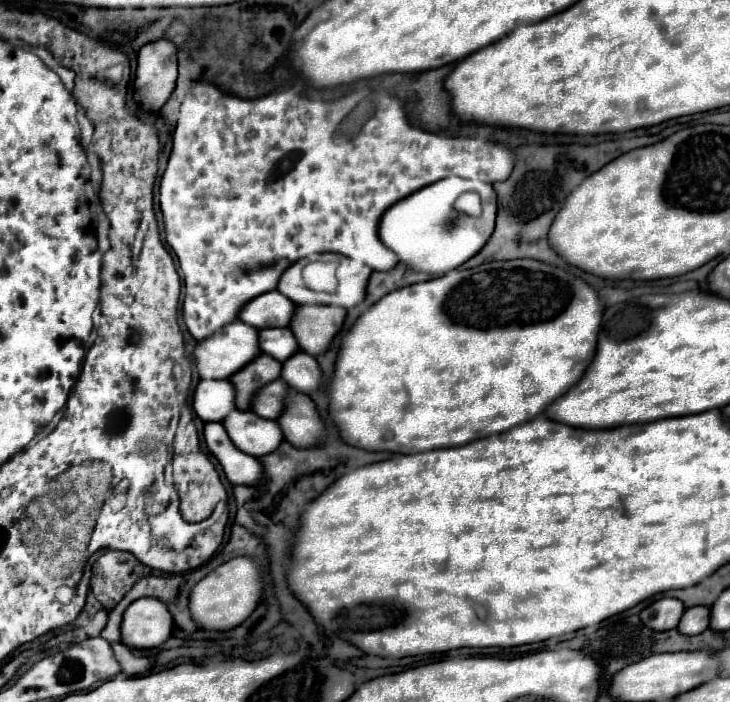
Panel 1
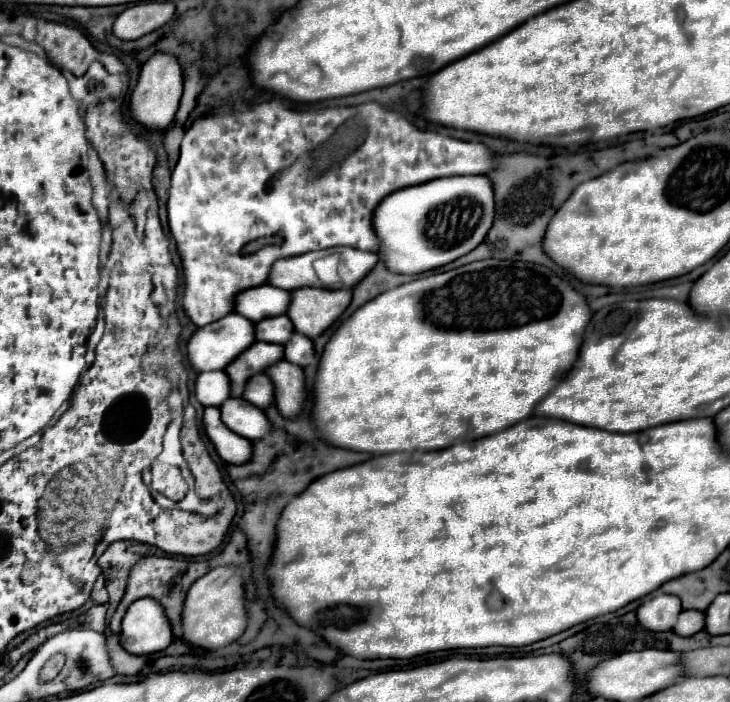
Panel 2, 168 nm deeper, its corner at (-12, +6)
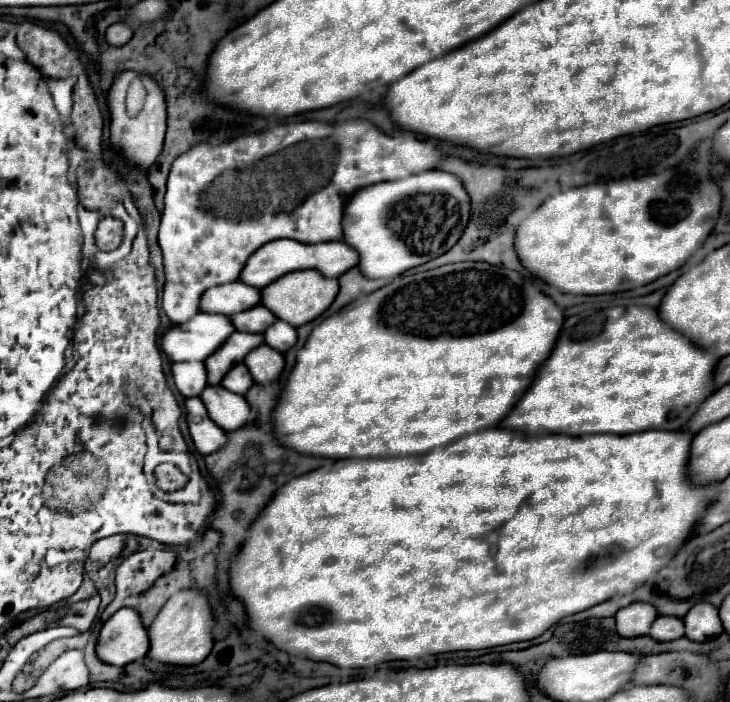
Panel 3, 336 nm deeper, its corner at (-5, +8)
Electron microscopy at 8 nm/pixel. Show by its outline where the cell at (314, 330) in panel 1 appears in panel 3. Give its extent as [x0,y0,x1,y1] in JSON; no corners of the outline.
[261,271,337,327]

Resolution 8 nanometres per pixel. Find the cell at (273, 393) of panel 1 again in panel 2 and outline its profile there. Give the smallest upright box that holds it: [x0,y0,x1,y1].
[244,373,274,409]

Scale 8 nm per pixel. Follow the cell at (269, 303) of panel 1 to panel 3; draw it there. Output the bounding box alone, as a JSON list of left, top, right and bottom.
[201,281,261,315]

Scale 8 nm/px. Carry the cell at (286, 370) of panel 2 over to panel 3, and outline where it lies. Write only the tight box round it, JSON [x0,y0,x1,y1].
[243,345,285,383]

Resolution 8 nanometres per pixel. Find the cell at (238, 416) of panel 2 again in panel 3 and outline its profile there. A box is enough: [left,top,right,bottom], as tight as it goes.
[199,385,251,431]

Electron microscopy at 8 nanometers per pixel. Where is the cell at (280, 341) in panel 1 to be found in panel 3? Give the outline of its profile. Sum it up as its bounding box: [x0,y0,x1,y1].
[231,305,275,333]

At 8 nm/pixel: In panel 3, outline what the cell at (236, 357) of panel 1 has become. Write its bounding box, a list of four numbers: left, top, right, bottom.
[161,313,233,361]

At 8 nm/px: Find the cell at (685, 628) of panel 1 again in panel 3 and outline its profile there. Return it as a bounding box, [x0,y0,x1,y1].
[649,617,685,641]

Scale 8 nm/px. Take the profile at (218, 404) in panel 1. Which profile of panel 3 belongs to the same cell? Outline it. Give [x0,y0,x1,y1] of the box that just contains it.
[173,363,207,397]

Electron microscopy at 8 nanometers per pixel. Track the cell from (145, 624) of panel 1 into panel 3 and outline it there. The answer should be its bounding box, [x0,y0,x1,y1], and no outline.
[97,607,149,667]

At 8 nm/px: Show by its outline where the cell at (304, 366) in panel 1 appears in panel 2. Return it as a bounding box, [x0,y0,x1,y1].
[284,333,316,367]

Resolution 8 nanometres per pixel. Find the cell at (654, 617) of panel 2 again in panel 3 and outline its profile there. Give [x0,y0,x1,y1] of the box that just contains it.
[615,603,657,637]

